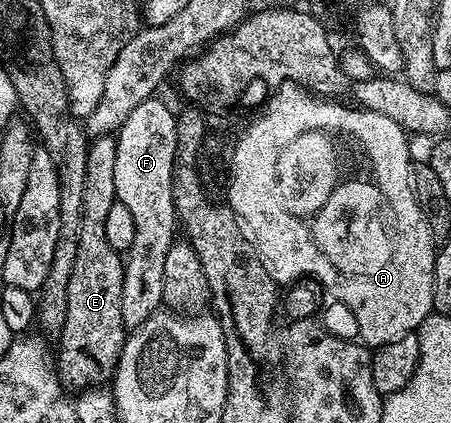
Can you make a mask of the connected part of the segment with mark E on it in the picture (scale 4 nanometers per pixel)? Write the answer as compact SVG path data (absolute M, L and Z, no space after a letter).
M99 135L96 139L92 138L87 145L87 160L85 161L85 197L81 201L81 241L77 244L77 261L73 264L73 274L69 277L69 309L65 313L65 325L63 330L58 332L57 339L59 339L59 355L57 351L57 370L59 372L59 382L63 384L64 388L72 389L87 389L92 385L103 383L112 378L115 374L115 367L119 364L119 354L123 352L123 342L128 337L128 328L123 325L123 318L121 317L121 285L123 284L123 265L125 262L124 256L120 252L113 249L113 245L109 245L109 241L105 241L105 216L109 214L109 208L117 201L115 198L115 186L113 185L113 164L117 162L117 149L115 148L116 136Z

